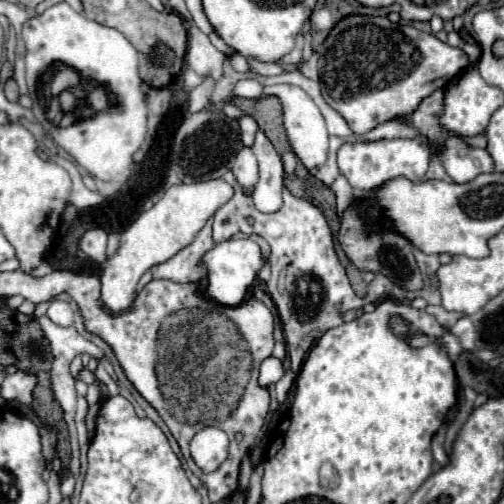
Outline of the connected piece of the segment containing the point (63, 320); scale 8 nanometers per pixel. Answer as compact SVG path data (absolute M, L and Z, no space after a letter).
M51 301L51 307L47 311L47 317L53 323L61 325L61 327L73 325L73 311L71 311L69 303L65 303L65 301Z

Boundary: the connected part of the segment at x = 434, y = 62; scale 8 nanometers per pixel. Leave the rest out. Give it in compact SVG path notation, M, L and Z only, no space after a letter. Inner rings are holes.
M349 15L331 29L323 43L321 93L361 137L393 117L413 113L429 93L443 89L469 67L471 59L463 49L439 41L433 33L391 23L387 17Z

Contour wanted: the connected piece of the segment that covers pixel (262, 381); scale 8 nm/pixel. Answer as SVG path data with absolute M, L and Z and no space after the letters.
M269 357L269 359L265 359L263 361L263 365L261 365L261 373L259 373L259 385L263 385L263 387L267 387L267 385L273 385L273 383L277 383L281 377L283 377L283 363L281 363L281 359L277 359L277 357Z

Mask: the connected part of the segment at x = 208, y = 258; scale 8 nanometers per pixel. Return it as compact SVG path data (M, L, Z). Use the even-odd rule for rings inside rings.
M251 239L221 241L203 257L203 261L209 267L209 275L207 275L209 285L205 289L205 295L221 305L239 305L245 299L247 289L253 283L253 279L257 277L259 269L263 267L263 257L261 257L259 245L253 243Z

